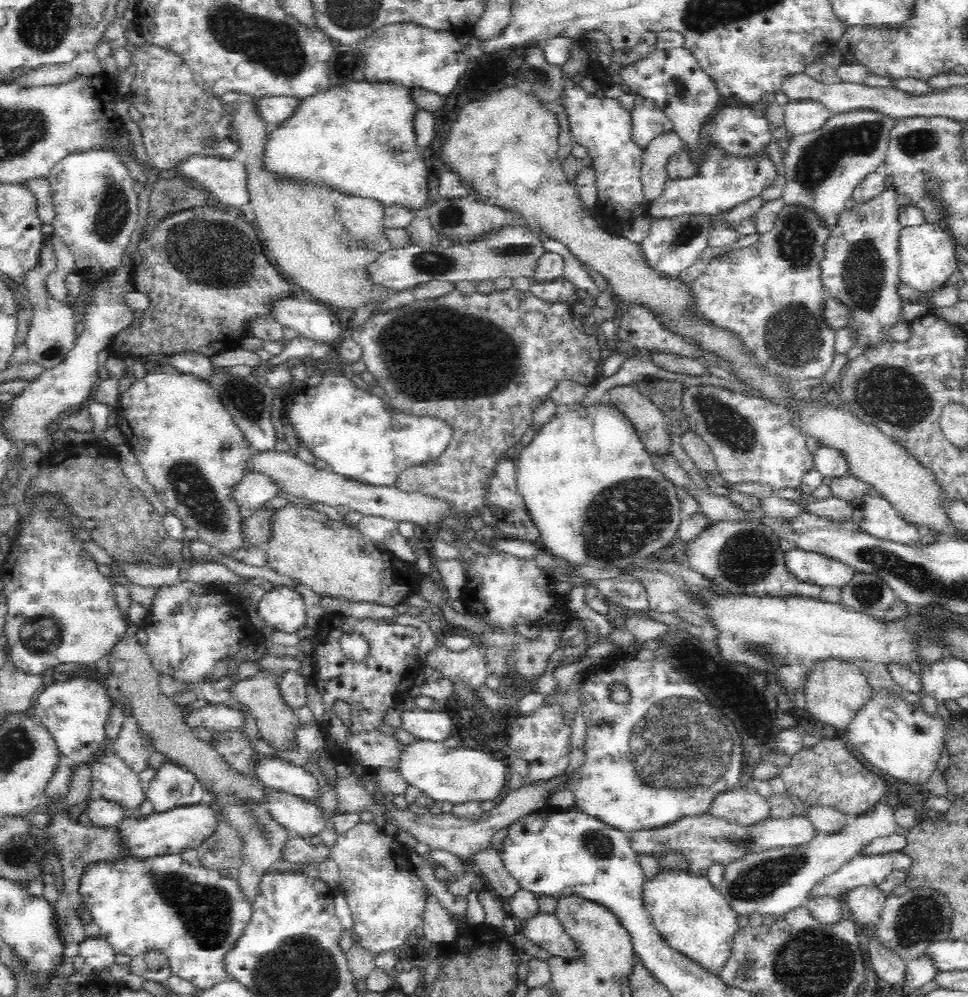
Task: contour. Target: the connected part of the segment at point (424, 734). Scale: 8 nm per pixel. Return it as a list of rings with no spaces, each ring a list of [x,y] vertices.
[[[419,708],[402,714],[403,727],[422,741],[443,743],[452,737],[454,722],[448,712],[426,711]]]

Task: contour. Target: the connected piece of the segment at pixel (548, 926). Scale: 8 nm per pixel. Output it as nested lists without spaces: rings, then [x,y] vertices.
[[[542,913],[525,924],[519,924],[519,931],[536,945],[546,949],[552,957],[560,957],[568,962],[580,962],[586,958],[585,952],[555,914]]]

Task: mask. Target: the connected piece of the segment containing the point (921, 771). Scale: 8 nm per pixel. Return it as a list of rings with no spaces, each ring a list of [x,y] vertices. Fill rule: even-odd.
[[[881,694],[875,697],[866,707],[860,710],[855,722],[851,725],[848,738],[852,742],[853,750],[867,764],[880,771],[887,773],[894,778],[905,780],[907,784],[925,784],[930,773],[936,769],[940,753],[944,745],[946,726],[942,718],[933,718],[926,714],[922,707],[906,705],[892,694]]]

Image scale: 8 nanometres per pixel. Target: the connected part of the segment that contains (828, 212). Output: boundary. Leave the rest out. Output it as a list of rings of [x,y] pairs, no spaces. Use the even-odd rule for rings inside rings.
[[[860,110],[831,115],[822,128],[800,134],[791,134],[789,144],[784,148],[782,168],[784,168],[784,192],[780,199],[785,206],[798,206],[816,216],[822,228],[830,232],[836,228],[839,216],[844,212],[846,202],[866,176],[883,167],[887,153],[888,133],[892,118],[875,112]]]

